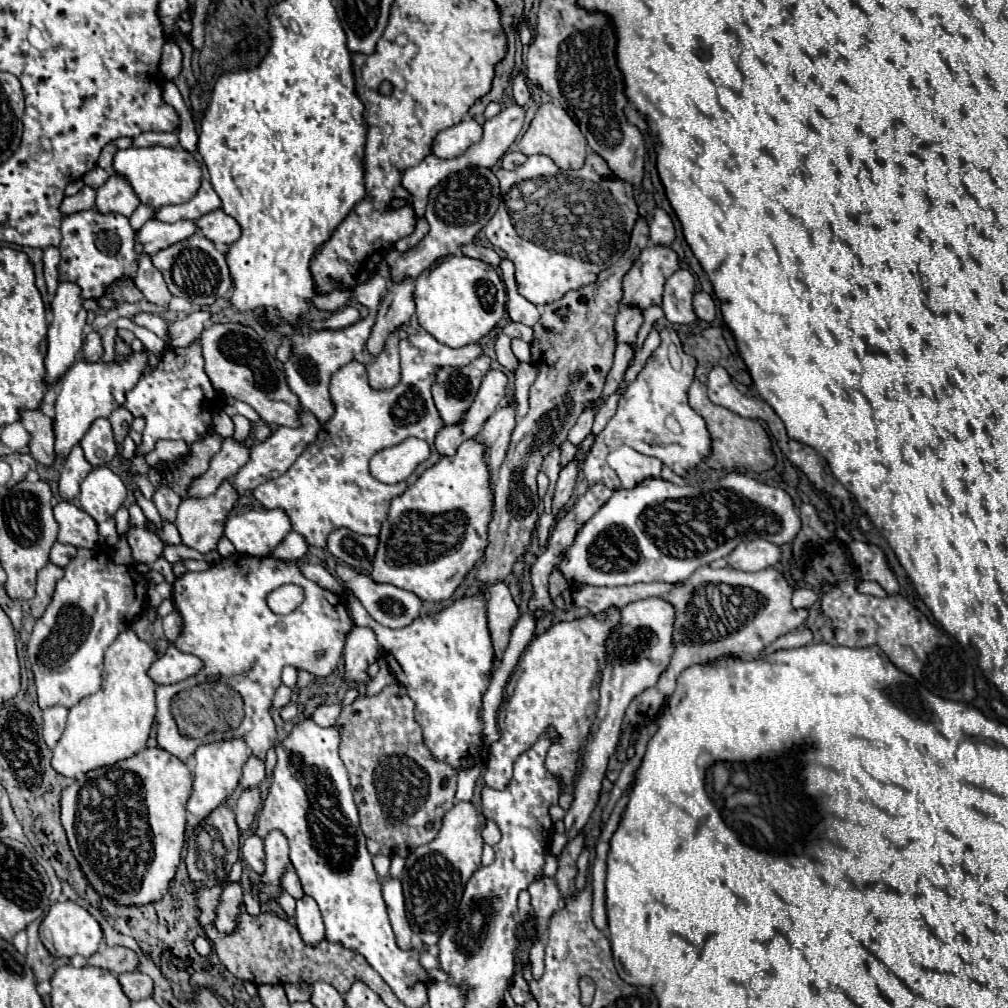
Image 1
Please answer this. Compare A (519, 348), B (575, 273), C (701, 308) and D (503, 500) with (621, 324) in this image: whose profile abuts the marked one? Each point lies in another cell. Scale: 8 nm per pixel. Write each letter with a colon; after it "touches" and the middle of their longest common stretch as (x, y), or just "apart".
A: apart
B: apart
C: apart
D: touches (613, 325)

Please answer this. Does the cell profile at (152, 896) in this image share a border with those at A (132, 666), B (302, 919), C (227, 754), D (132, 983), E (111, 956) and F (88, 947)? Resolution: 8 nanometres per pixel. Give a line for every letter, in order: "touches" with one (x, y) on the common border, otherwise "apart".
A: touches (108, 765)
B: apart
C: touches (189, 796)
D: apart
E: apart
F: apart

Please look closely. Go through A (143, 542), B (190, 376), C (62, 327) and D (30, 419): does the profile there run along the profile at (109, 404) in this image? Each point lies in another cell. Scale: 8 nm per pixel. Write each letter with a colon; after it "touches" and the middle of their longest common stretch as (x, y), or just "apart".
A: apart
B: touches (134, 385)
C: touches (68, 369)
D: touches (54, 442)

